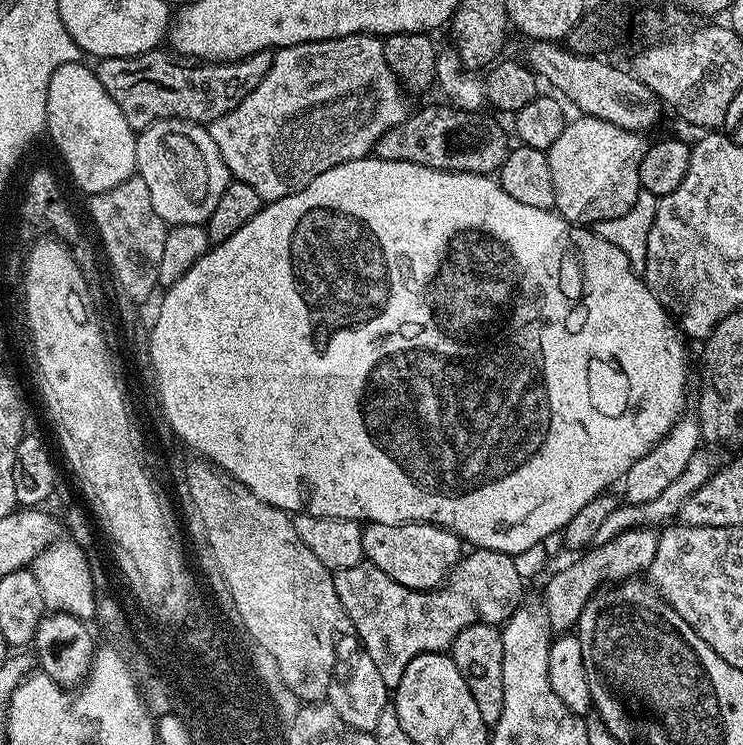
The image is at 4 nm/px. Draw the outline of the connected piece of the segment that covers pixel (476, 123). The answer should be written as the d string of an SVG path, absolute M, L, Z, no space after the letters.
M439 103L433 108L420 108L417 112L415 109L401 124L386 130L376 143L375 159L421 164L437 168L439 172L495 173L510 151L503 126L485 114L464 112L461 108Z

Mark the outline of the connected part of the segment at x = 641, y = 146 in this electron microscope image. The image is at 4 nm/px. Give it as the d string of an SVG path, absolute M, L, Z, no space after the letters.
M583 114L569 119L562 134L547 150L550 175L554 181L555 211L570 224L595 226L598 222L618 218L634 206L641 192L638 166L646 154L649 141L641 133L622 130L614 122Z

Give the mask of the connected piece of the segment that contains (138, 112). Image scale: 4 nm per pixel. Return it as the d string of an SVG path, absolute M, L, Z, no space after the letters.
M153 50L140 56L103 58L95 65L97 78L106 86L106 94L118 102L126 122L137 130L149 128L159 120L188 120L209 125L230 114L266 78L273 53L256 52L241 60L209 62L181 56L171 50Z

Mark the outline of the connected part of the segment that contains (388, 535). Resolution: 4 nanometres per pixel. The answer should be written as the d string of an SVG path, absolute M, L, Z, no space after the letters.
M409 522L407 524L363 525L362 550L369 564L378 566L382 574L394 578L407 588L427 592L440 587L462 555L462 541L454 532L437 524Z

